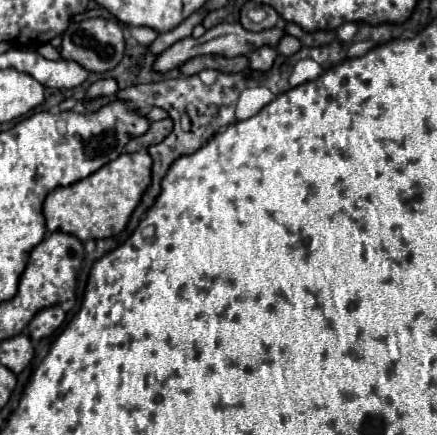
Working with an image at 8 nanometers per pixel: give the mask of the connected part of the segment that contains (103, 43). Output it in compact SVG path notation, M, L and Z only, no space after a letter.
M91 17L79 23L71 23L63 35L63 45L61 45L63 59L71 59L93 73L111 71L123 59L123 51L125 51L125 39L121 25L117 21L103 17Z

